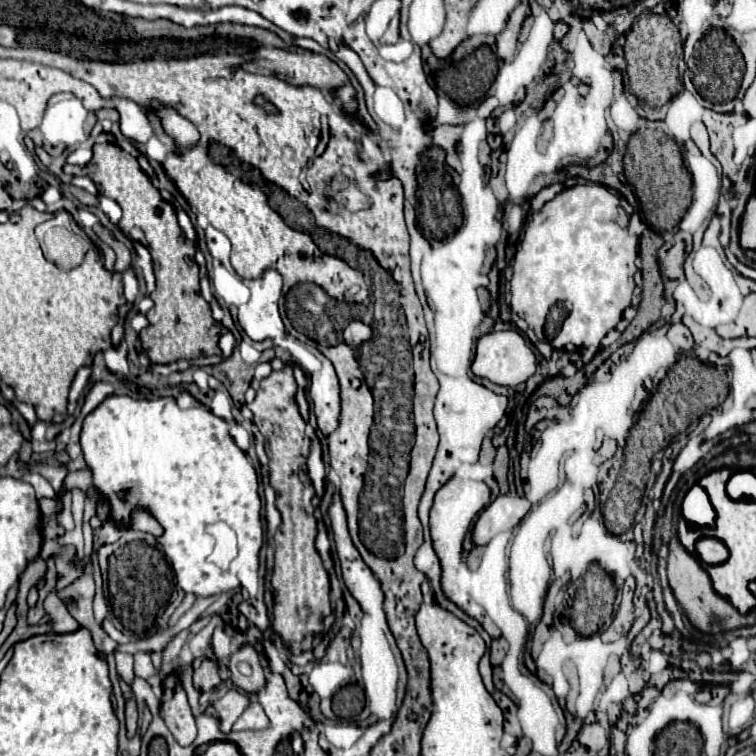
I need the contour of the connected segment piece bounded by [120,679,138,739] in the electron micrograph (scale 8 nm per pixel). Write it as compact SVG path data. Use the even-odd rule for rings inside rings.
M121 679L120 683L122 686L123 695L126 699L125 717L126 717L127 737L131 739L136 734L138 728L137 702L131 688Z

